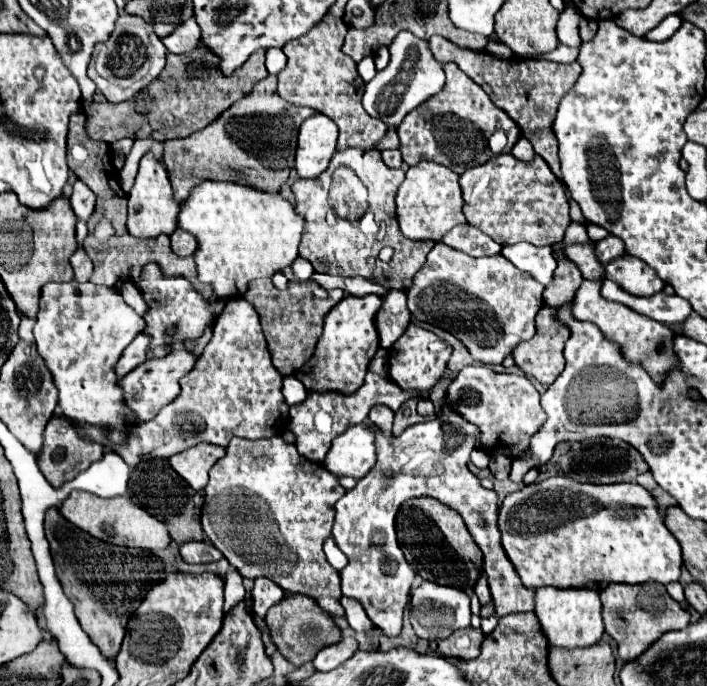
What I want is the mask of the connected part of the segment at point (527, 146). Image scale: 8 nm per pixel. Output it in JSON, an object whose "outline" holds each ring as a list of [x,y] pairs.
{"outline":[[[524,136],[514,144],[512,154],[514,154],[518,160],[524,160],[524,162],[528,162],[528,160],[532,160],[532,158],[536,156],[536,154],[534,154],[534,150],[532,150],[532,144],[530,144]]]}

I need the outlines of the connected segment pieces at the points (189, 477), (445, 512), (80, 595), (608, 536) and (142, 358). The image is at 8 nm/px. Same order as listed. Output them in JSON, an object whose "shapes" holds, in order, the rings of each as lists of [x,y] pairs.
{"shapes":[[[[198,444],[186,452],[174,454],[168,462],[194,490],[202,490],[208,484],[208,470],[224,456],[224,448],[212,444]]],[[[412,498],[400,506],[396,516],[398,544],[412,566],[424,580],[442,586],[472,590],[482,574],[482,550],[476,546],[462,516],[438,500]]],[[[50,508],[46,514],[46,538],[50,542],[58,580],[64,588],[64,594],[74,604],[74,612],[82,630],[110,660],[116,658],[118,654],[130,616],[136,612],[138,604],[144,600],[146,592],[154,584],[162,582],[172,572],[186,572],[186,574],[212,572],[216,576],[226,576],[226,572],[230,570],[226,558],[210,564],[186,564],[178,554],[178,546],[154,552],[112,546],[72,526],[56,508]]],[[[554,476],[542,482],[534,482],[530,486],[524,486],[518,492],[512,492],[504,498],[504,504],[498,512],[498,530],[502,534],[502,548],[506,550],[508,560],[514,564],[522,584],[526,588],[542,588],[542,586],[554,586],[554,588],[590,588],[590,590],[604,590],[612,582],[620,584],[642,584],[646,580],[654,580],[660,584],[678,582],[680,568],[682,568],[682,552],[678,540],[670,534],[666,528],[662,516],[658,514],[656,500],[650,496],[650,492],[638,484],[608,484],[608,486],[596,486],[596,484],[580,484],[576,480],[570,480],[568,476]]],[[[138,334],[132,344],[122,352],[118,364],[116,364],[116,376],[122,378],[126,376],[128,372],[132,372],[138,364],[146,362],[148,358],[148,344],[150,344],[150,338],[146,334]]]]}

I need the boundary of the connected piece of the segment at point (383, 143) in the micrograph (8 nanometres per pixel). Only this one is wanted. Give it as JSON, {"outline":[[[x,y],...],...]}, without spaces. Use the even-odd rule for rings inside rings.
{"outline":[[[388,128],[386,136],[378,142],[378,150],[386,150],[386,148],[398,148],[400,142],[398,142],[398,134],[396,134],[396,128]]]}

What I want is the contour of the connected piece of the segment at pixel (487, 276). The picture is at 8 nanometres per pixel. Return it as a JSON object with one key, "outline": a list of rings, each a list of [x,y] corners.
{"outline":[[[436,242],[426,258],[426,264],[416,272],[412,286],[406,290],[406,298],[408,310],[416,320],[430,322],[434,326],[444,324],[444,328],[452,332],[478,362],[502,364],[502,360],[512,354],[516,344],[520,344],[522,340],[530,340],[536,334],[534,316],[544,306],[542,290],[544,286],[538,284],[538,280],[518,270],[502,254],[490,258],[472,258],[468,254],[448,248],[442,242]]]}

